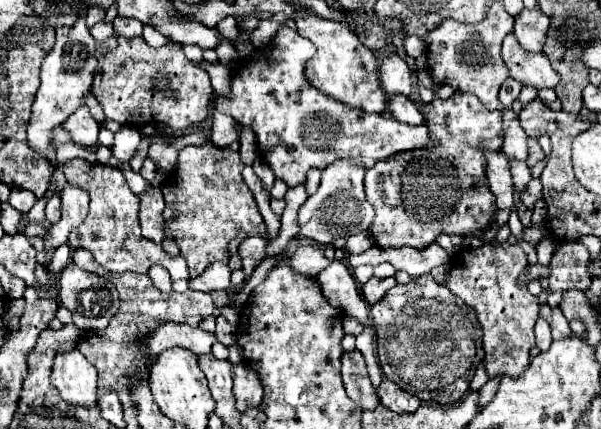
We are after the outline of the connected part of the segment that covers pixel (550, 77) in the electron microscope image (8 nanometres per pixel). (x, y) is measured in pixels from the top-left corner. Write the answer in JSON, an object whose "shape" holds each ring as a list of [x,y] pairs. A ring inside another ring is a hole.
{"shape":[[[508,34],[504,38],[504,52],[502,60],[508,66],[510,78],[530,84],[536,88],[556,88],[560,82],[558,72],[552,68],[546,54],[530,54],[522,50],[520,42],[514,34]]]}

